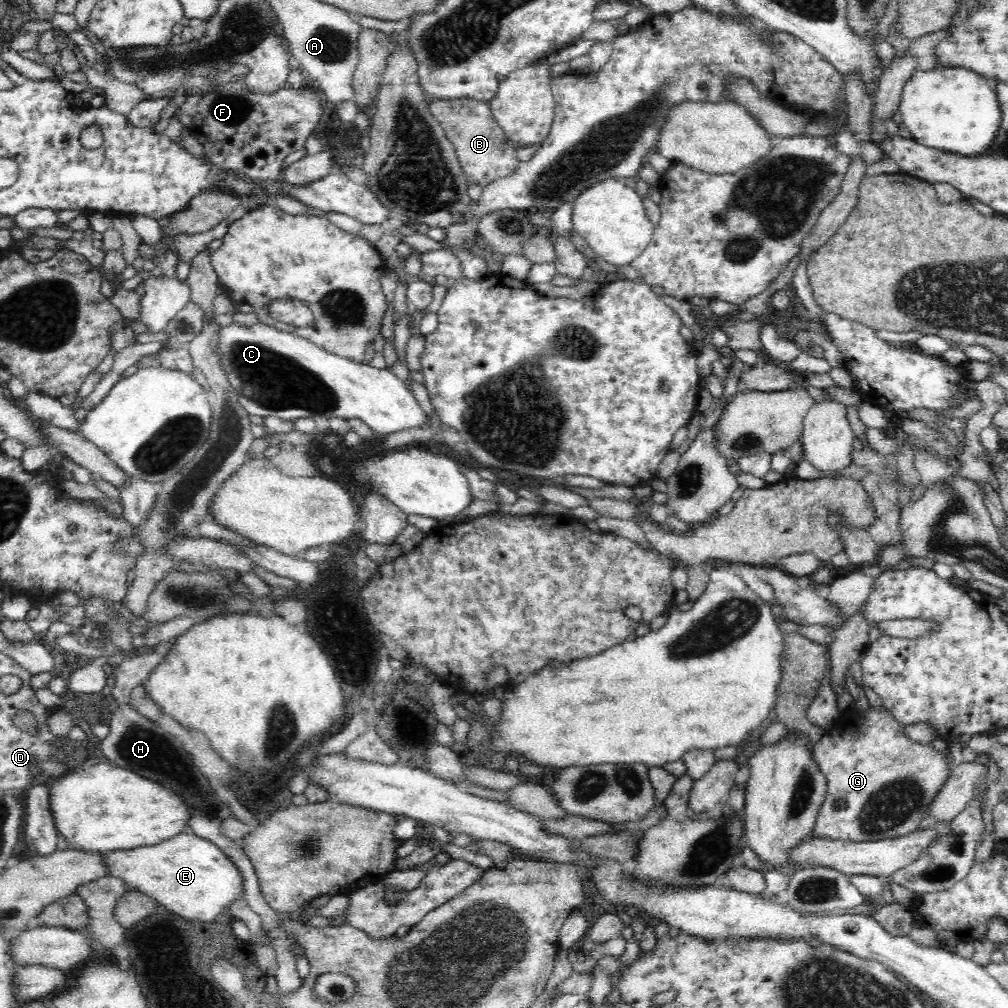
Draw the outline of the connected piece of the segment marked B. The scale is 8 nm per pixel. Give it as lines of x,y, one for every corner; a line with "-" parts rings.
426,98
432,116
444,129
446,138
453,143
465,178
484,187
490,182
512,176
519,166
519,146
508,139
504,129
494,119
489,103
471,98
438,99

